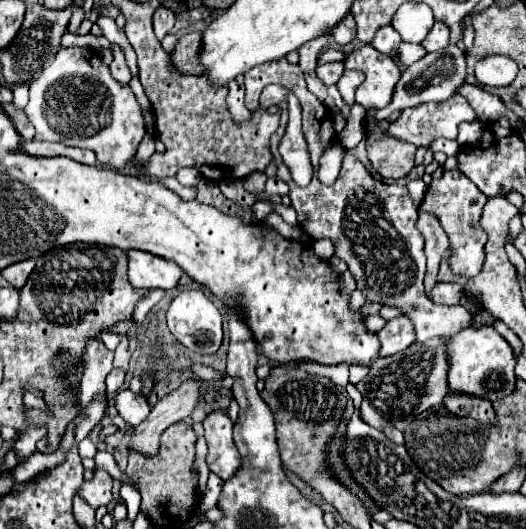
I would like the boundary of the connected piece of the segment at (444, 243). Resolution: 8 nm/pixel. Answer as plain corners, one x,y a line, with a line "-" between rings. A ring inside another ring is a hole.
418,212
418,220
416,220
416,228
420,228
422,236
424,236
424,252
428,258
428,268
426,268
426,278
424,278
424,288
426,294
432,292
432,288
436,286
436,274
438,274
438,266
444,258
444,254
450,250
448,244
448,236
440,224
440,220
436,220
436,216
426,214
426,212

